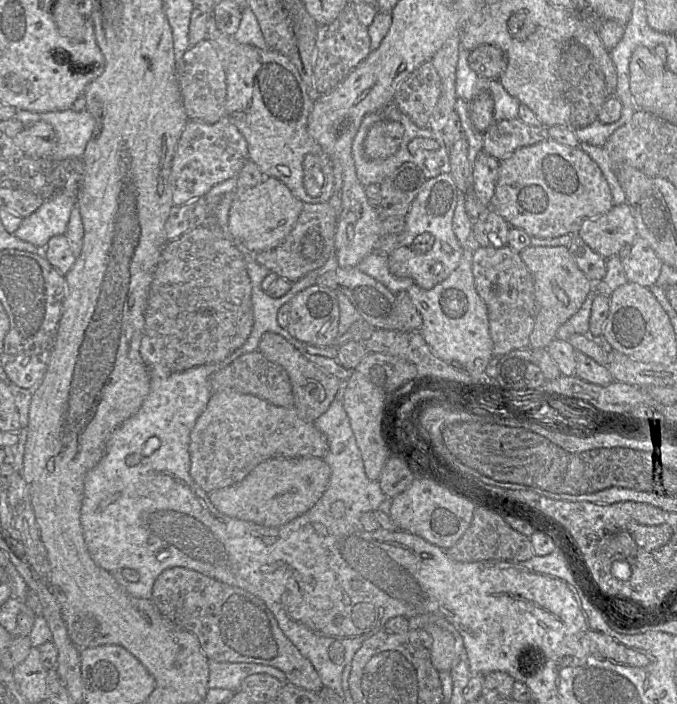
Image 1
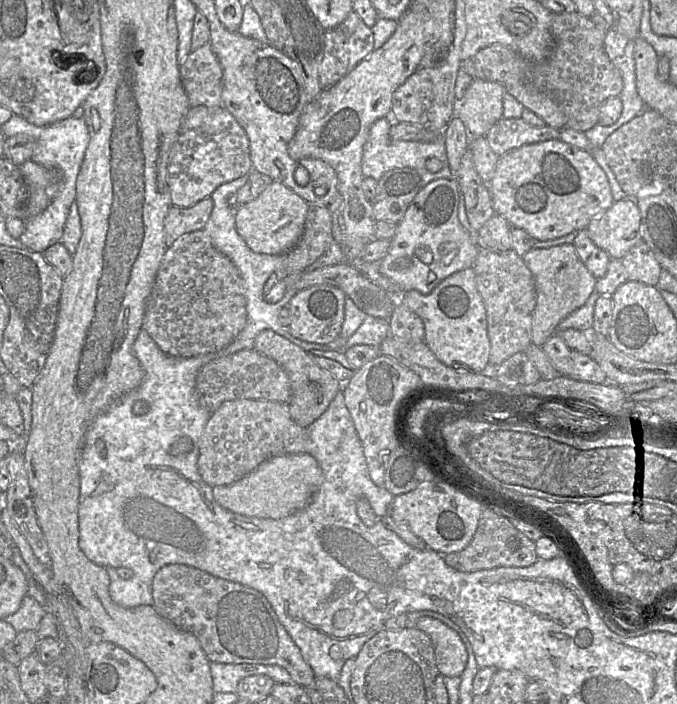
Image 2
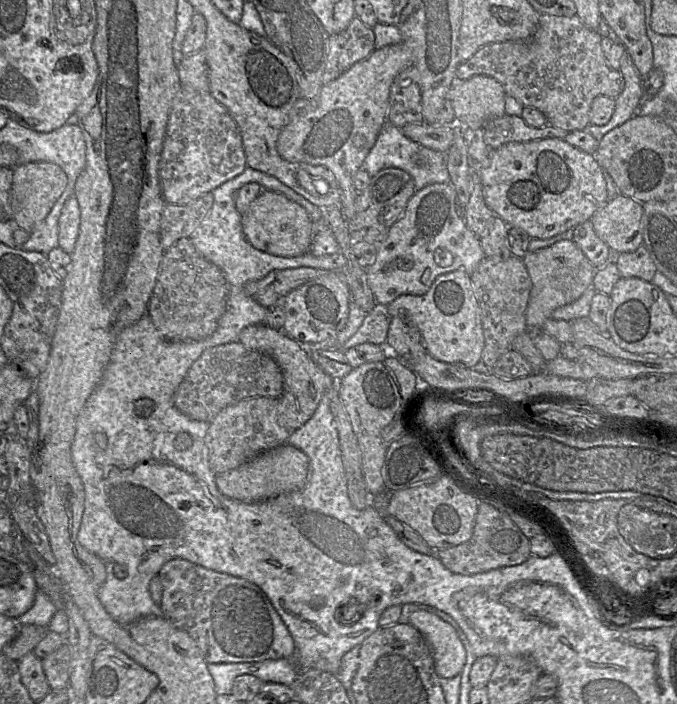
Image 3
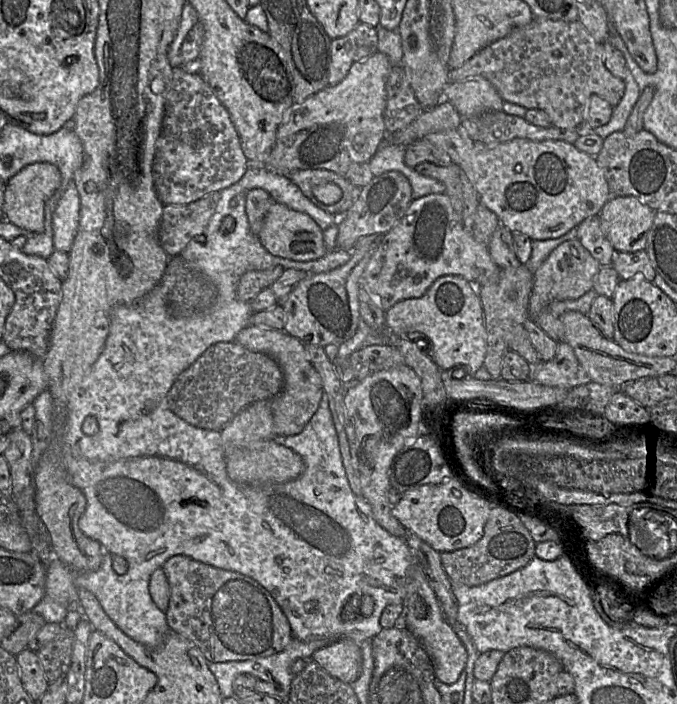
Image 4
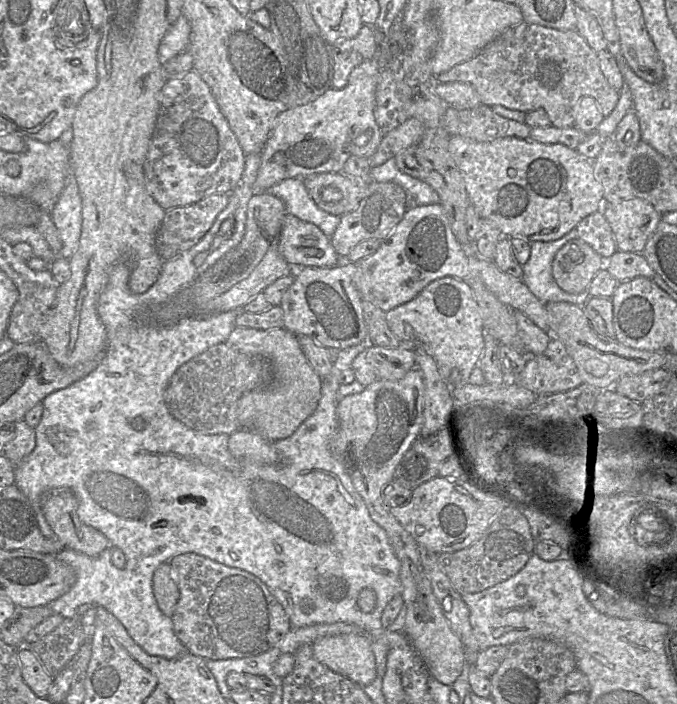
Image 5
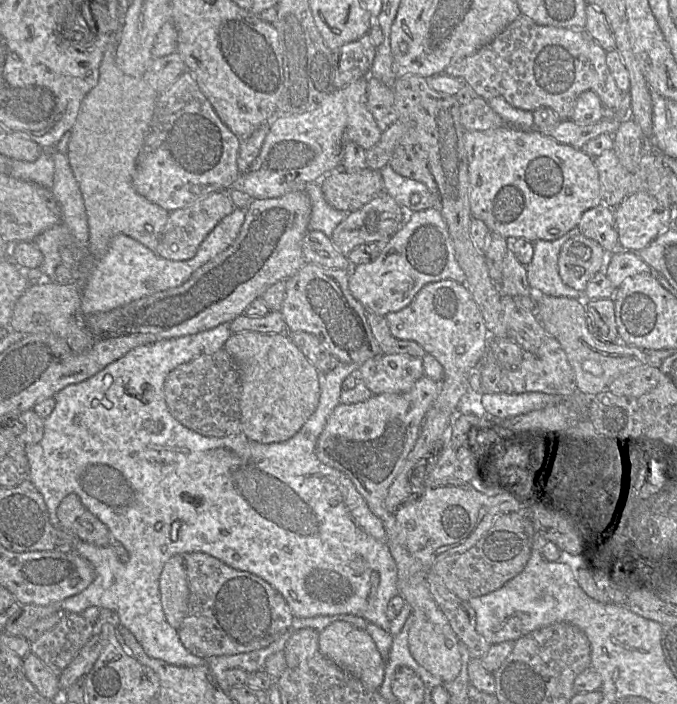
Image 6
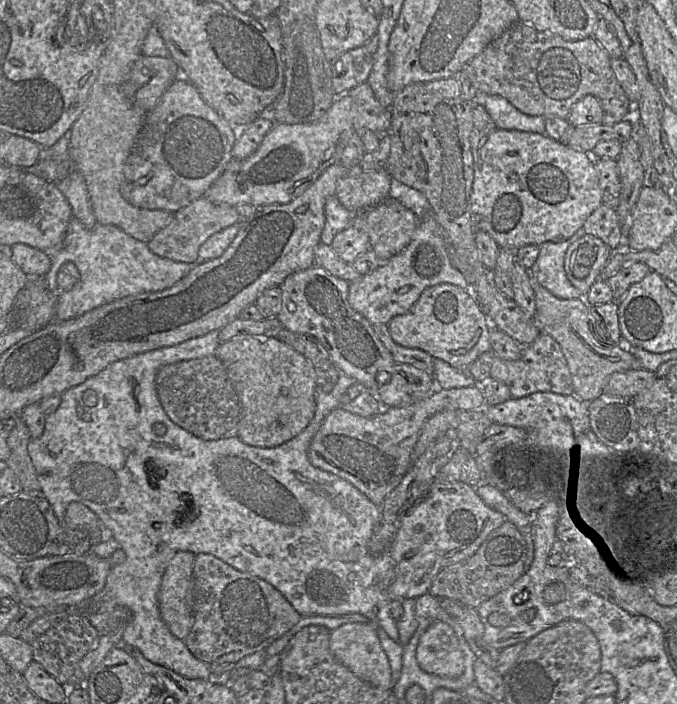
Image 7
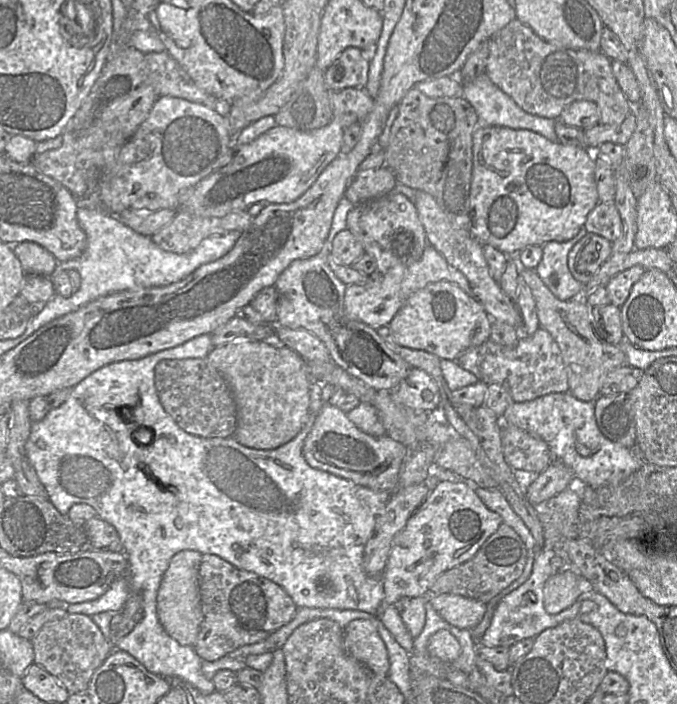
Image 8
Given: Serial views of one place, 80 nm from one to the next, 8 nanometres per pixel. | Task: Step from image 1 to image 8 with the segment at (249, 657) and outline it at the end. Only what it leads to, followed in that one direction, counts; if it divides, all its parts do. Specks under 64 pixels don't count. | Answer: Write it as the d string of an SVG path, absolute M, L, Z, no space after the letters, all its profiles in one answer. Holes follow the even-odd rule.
M202 554L199 567L199 588L203 621L193 646L202 660L216 661L237 648L258 643L288 624L295 616L297 606L291 596L275 582L254 572L239 569L214 554Z

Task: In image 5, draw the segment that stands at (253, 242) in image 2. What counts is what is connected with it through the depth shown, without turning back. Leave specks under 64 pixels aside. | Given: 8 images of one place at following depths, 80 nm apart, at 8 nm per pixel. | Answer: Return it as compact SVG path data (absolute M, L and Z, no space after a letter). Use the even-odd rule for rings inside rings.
M291 213L285 215L282 223L279 251L289 264L299 266L333 267L339 257L330 237Z

